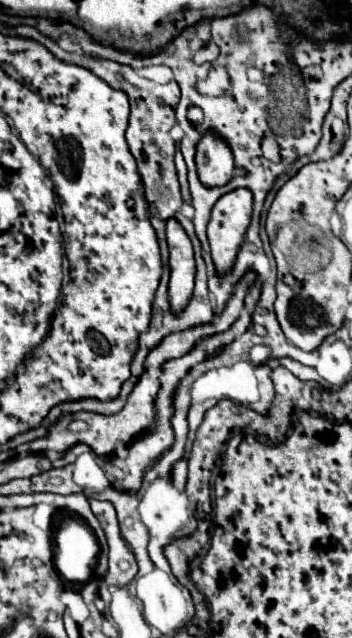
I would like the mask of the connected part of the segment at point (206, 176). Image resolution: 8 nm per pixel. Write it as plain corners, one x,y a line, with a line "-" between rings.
209,132
197,144
197,172
205,186
223,186
233,176
233,152
227,142

